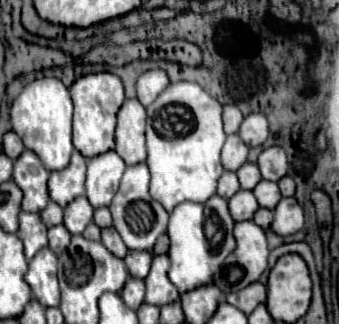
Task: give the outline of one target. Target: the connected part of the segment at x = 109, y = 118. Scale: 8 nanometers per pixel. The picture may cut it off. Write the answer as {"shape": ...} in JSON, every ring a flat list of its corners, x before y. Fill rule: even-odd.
{"shape":[[95,73,83,75,69,87,75,115,73,115,73,145,83,157,97,157,105,151,115,147,115,125,117,125,117,111,125,101,123,83,113,73]]}

